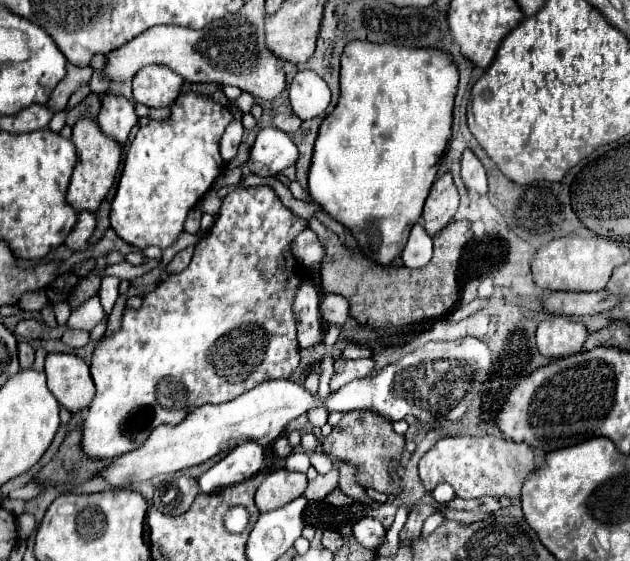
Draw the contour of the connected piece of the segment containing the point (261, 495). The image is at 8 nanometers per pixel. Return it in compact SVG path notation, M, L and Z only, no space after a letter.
M285 468L271 472L255 494L255 506L259 512L271 512L287 502L299 498L307 488L307 476L299 472L289 472Z

